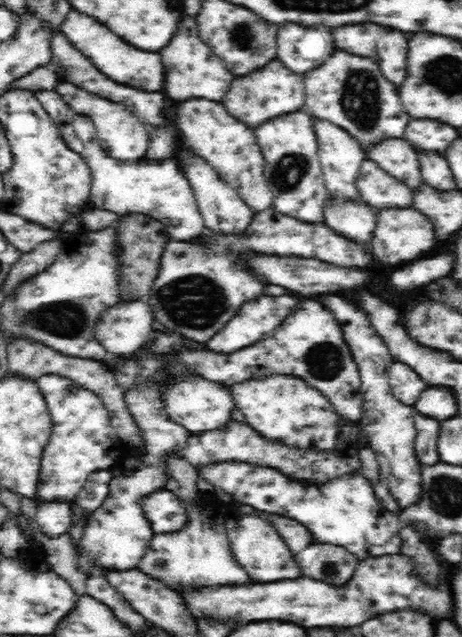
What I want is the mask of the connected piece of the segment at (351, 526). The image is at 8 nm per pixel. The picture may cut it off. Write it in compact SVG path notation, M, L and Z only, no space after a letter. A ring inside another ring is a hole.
M208 463L191 469L201 479L216 485L219 491L226 491L231 497L238 497L240 503L252 505L260 511L282 515L302 523L318 537L320 543L344 547L354 552L360 560L369 557L400 554L403 541L400 530L404 528L400 511L388 510L378 500L370 480L360 473L350 477L336 478L324 485L303 485L295 479L286 479L278 471L262 469L250 463Z

